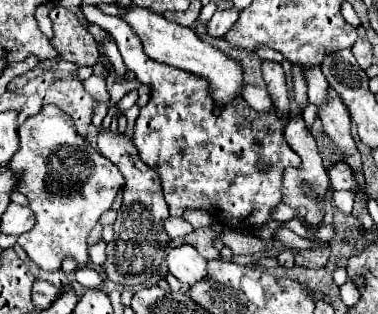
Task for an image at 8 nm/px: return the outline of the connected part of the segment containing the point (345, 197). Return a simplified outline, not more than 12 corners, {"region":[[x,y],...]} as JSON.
{"region":[[333,193],[334,205],[344,214],[353,211],[355,193]]}

